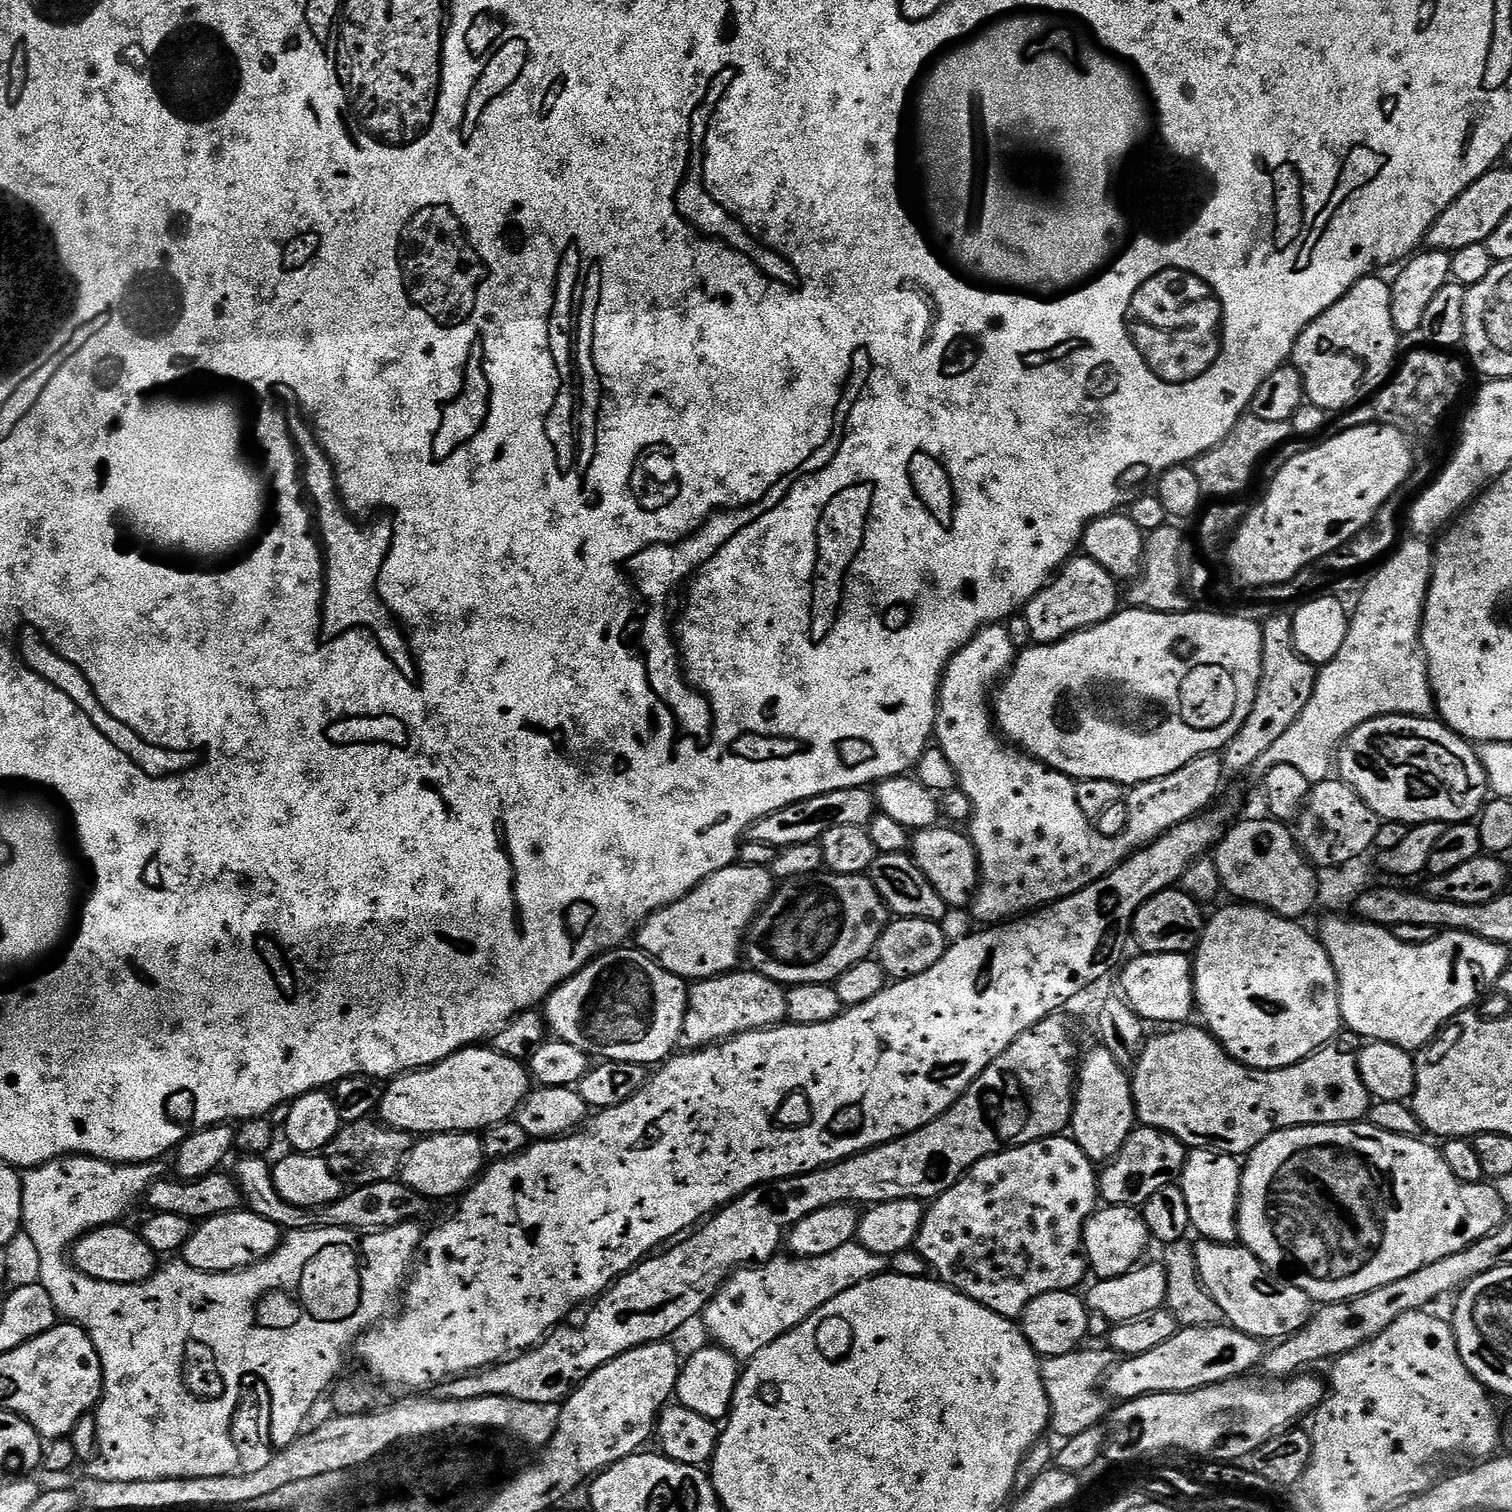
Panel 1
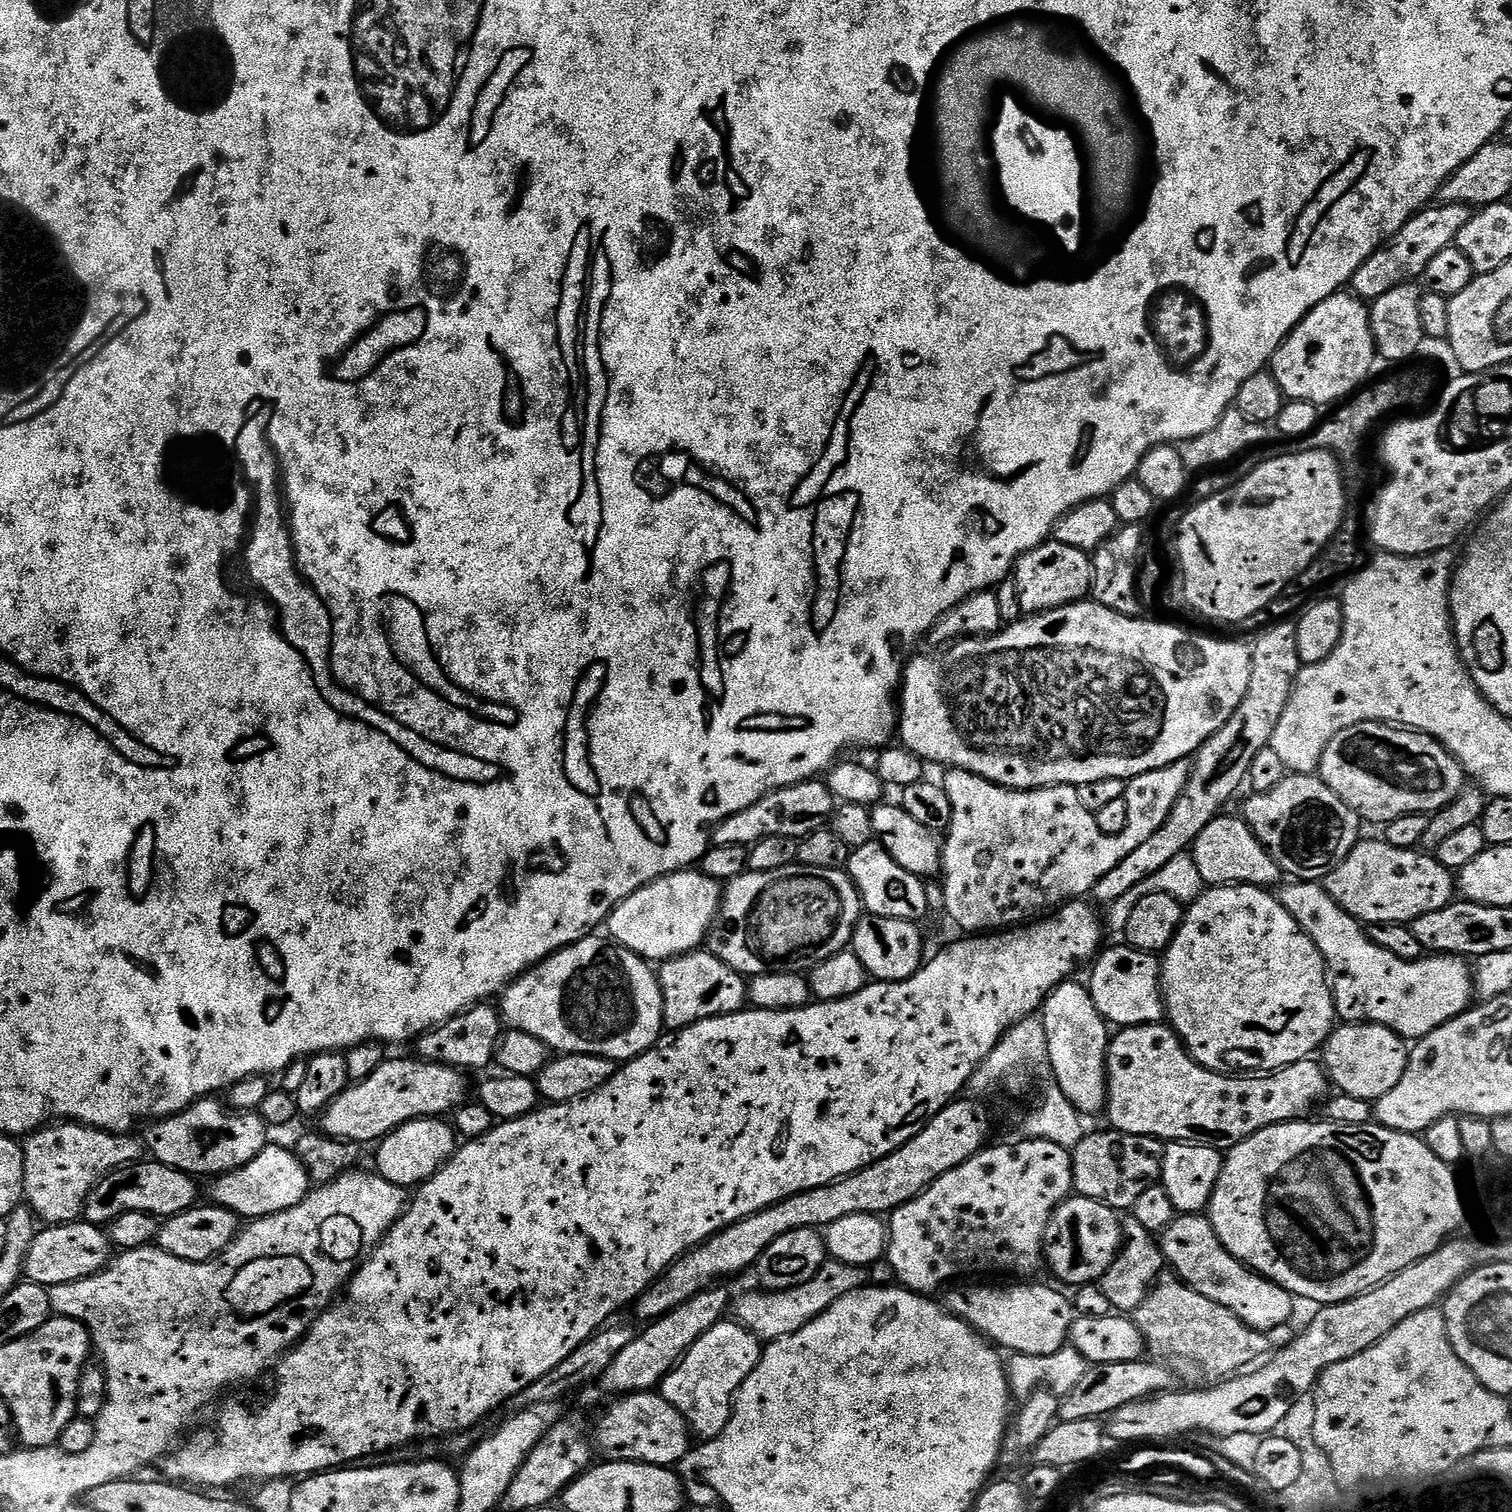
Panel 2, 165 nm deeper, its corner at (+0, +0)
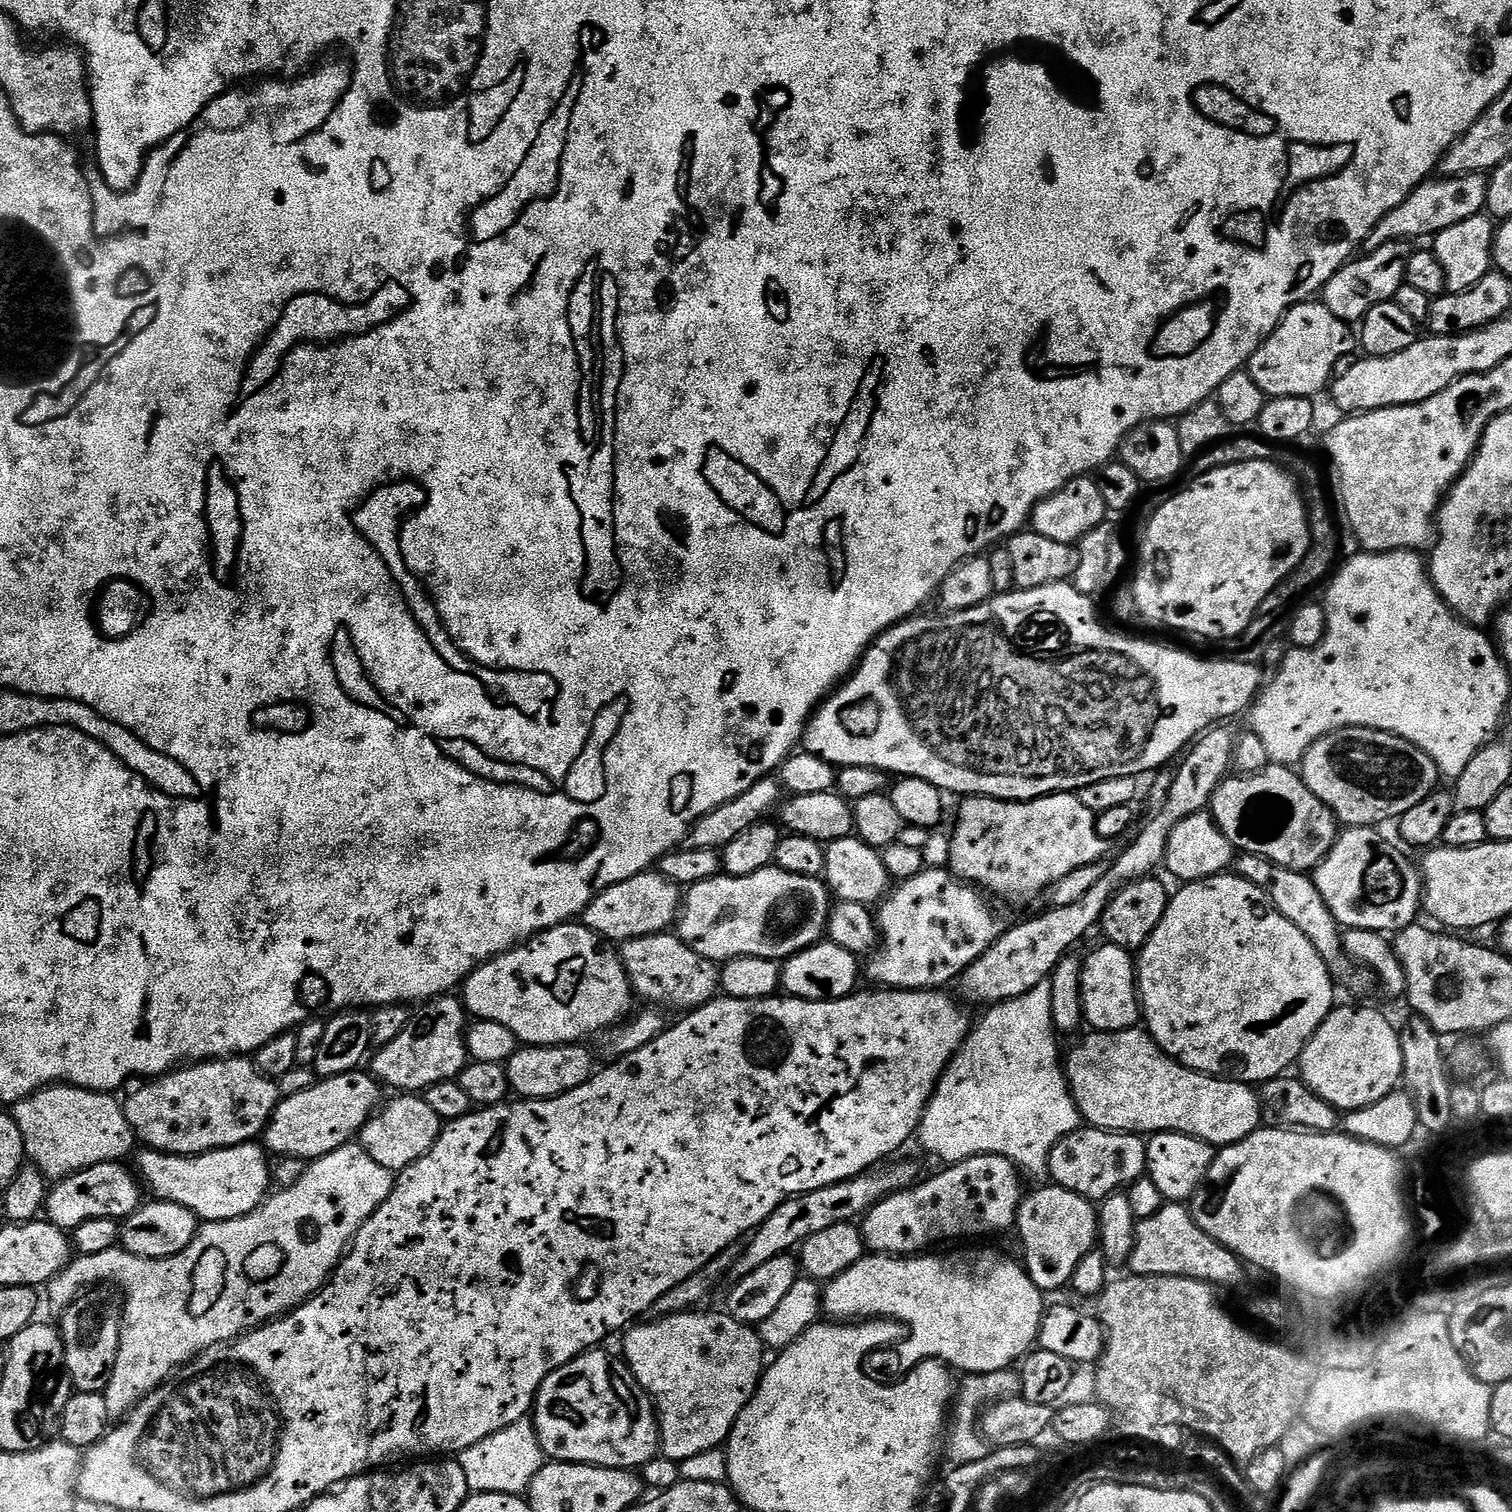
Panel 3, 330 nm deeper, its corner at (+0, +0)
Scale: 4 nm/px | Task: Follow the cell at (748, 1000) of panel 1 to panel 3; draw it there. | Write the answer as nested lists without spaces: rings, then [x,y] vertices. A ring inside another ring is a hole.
[[[671,931],[646,934],[642,938],[623,941],[618,948],[620,961],[632,983],[637,997],[649,1000],[649,1005],[661,1009],[677,1008],[680,1014],[687,1014],[717,999],[720,992],[720,968],[717,961],[708,960],[702,954],[690,950],[679,935]]]

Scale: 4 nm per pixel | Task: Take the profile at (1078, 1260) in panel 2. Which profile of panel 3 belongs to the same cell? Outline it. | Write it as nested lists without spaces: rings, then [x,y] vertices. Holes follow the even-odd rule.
[[[1047,1186],[1037,1192],[1029,1191],[1016,1215],[1016,1228],[1020,1232],[1020,1240],[1024,1243],[1022,1263],[1028,1269],[1028,1277],[1038,1286],[1041,1292],[1051,1294],[1055,1288],[1071,1285],[1072,1275],[1082,1262],[1098,1244],[1098,1212],[1093,1201],[1084,1196],[1074,1194],[1065,1188]]]

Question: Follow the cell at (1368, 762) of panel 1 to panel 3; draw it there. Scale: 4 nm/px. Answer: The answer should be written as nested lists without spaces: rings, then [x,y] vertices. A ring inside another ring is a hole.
[[[1346,727],[1328,736],[1323,736],[1310,746],[1302,761],[1304,784],[1335,814],[1341,825],[1353,828],[1371,828],[1384,826],[1387,820],[1395,821],[1406,814],[1422,798],[1437,791],[1436,780],[1441,779],[1436,764],[1422,750],[1418,750],[1410,742],[1392,736],[1388,732],[1379,732],[1373,728]]]

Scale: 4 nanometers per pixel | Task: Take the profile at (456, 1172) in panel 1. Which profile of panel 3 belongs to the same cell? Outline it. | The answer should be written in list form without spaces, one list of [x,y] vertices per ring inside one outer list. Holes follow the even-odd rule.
[[[400,1094],[397,1097],[397,1100],[390,1101],[388,1105],[385,1103],[372,1119],[364,1123],[364,1129],[358,1137],[358,1143],[366,1150],[366,1154],[370,1154],[378,1166],[386,1166],[386,1170],[393,1174],[418,1162],[422,1154],[431,1150],[442,1127],[440,1116],[434,1114],[434,1110],[430,1110],[430,1106],[426,1106],[419,1095]]]

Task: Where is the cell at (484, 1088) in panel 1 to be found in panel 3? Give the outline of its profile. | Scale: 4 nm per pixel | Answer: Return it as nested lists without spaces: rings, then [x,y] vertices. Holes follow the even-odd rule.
[[[364,1070],[317,1079],[316,1083],[310,1086],[310,1090],[281,1099],[270,1118],[268,1127],[262,1133],[263,1147],[276,1156],[293,1156],[305,1162],[311,1162],[320,1156],[330,1154],[359,1137],[360,1132],[364,1129],[364,1123],[372,1119],[381,1103],[380,1091],[382,1088],[376,1077]]]

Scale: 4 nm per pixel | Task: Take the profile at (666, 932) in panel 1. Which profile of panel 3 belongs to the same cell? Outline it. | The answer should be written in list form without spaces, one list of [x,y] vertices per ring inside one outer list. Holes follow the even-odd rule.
[[[649,870],[639,872],[634,878],[618,882],[598,893],[590,902],[590,906],[586,906],[582,914],[582,923],[591,932],[597,932],[605,941],[623,942],[642,938],[646,934],[669,931],[677,923],[681,907],[681,885],[667,880],[659,871]]]

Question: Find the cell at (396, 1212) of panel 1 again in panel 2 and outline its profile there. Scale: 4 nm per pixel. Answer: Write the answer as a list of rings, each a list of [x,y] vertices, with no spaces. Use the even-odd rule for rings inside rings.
[[[216,1098],[197,1100],[186,1110],[166,1116],[163,1120],[149,1123],[144,1136],[142,1135],[142,1143],[147,1155],[157,1160],[162,1166],[170,1166],[193,1178],[225,1176],[228,1172],[237,1172],[239,1168],[246,1166],[246,1162],[256,1157],[259,1149],[267,1146],[268,1125],[260,1117],[259,1111],[233,1112],[231,1108],[225,1106],[221,1101],[220,1105],[218,1101],[219,1099]]]

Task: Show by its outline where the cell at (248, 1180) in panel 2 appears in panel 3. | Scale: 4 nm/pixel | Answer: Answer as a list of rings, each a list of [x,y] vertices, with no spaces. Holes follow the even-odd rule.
[[[256,1142],[219,1148],[200,1156],[168,1156],[151,1150],[138,1156],[135,1167],[147,1191],[149,1188],[156,1200],[167,1200],[190,1210],[204,1222],[242,1218],[259,1208],[270,1192],[270,1160]]]

